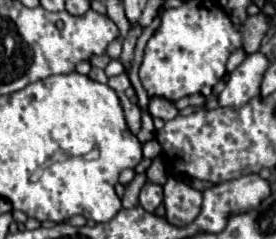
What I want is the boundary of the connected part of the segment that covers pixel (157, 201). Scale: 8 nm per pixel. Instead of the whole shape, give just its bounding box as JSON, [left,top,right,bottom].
[140,182,162,212]

